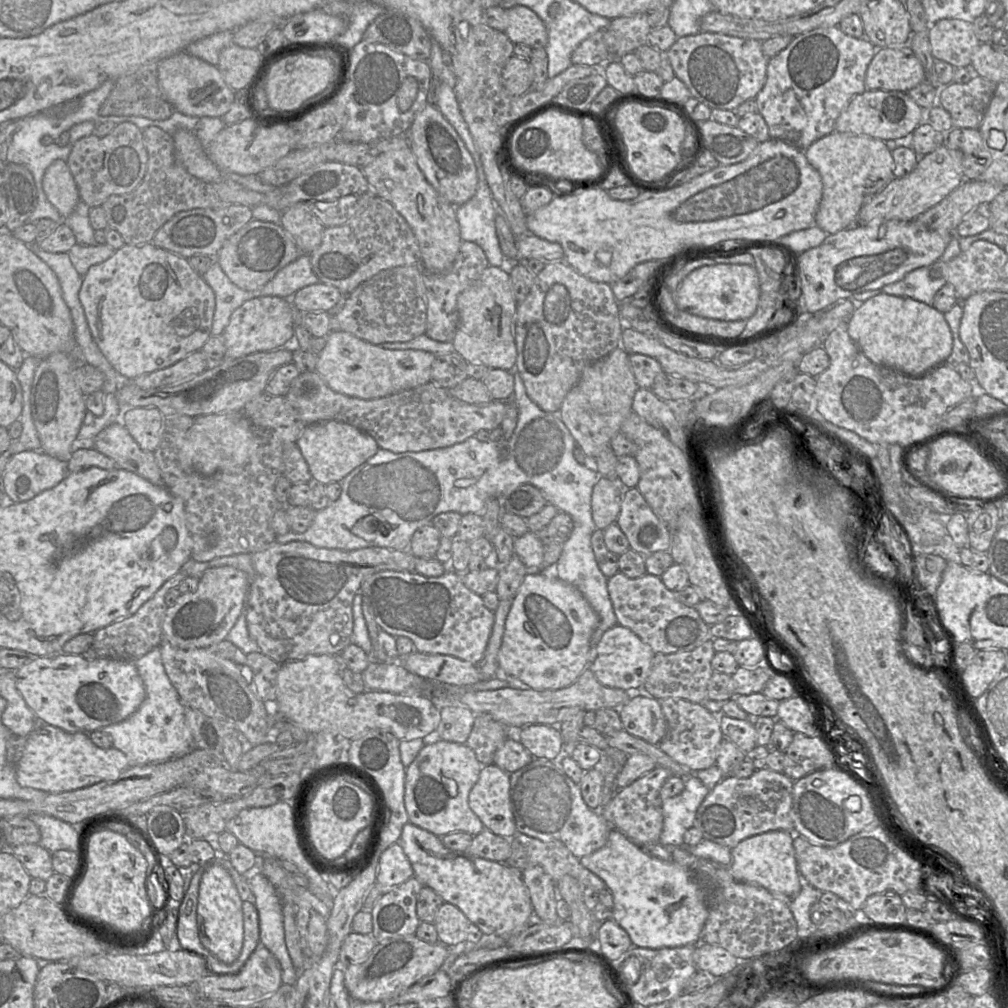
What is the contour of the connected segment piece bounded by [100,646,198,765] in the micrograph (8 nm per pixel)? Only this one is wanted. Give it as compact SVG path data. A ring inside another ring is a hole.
M157 646L134 661L145 689L146 697L141 706L127 719L100 729L110 736L112 747L125 754L130 765L147 765L181 757L195 749L192 733L187 725L184 704L171 684Z

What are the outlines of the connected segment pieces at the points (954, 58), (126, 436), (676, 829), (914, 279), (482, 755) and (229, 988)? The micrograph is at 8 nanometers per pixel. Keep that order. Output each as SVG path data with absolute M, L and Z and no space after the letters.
M961 19L938 20L928 28L928 39L934 59L945 61L954 68L969 67L972 53L980 44L974 34L972 22Z
M120 421L96 435L94 449L111 458L116 468L133 472L152 484L162 485L154 453L141 449Z
M695 775L687 776L682 793L662 800L663 829L659 844L667 848L685 846L684 834L694 827L697 810L709 792Z
M932 265L917 268L907 273L903 279L897 282L885 285L880 289L858 293L849 299L854 303L855 309L869 298L881 293L910 297L927 305L933 305L936 293L947 281L943 277L931 278L931 269Z
M475 714L475 721L468 737L468 745L482 765L491 765L494 755L511 736L511 729L496 721L489 714Z
M261 943L251 953L244 966L234 974L207 974L188 984L195 997L223 1000L225 1002L250 1003L276 992L282 985L281 968L276 957Z

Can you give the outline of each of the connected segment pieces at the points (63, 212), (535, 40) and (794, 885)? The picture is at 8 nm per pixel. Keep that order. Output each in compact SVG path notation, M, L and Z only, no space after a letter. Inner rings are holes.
M56 159L47 167L42 187L62 218L68 217L80 201L77 185L65 160Z
M517 5L507 10L508 24L504 31L513 44L522 43L532 49L545 48L548 34L543 21L531 9Z
M776 830L742 840L731 849L730 873L737 881L759 885L785 899L793 898L805 883L797 868L793 847L794 835L794 832Z

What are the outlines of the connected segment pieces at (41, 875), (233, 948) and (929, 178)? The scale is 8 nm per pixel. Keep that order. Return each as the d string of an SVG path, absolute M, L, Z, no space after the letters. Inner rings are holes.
M22 844L13 848L13 855L21 862L31 878L47 881L54 873L51 855L39 844Z
M211 862L203 873L197 906L198 936L201 944L218 960L230 964L239 956L243 945L242 900L229 872Z
M945 144L924 156L919 156L915 169L902 178L894 177L879 193L868 198L860 209L857 225L873 220L912 221L946 198L963 181L962 153Z

